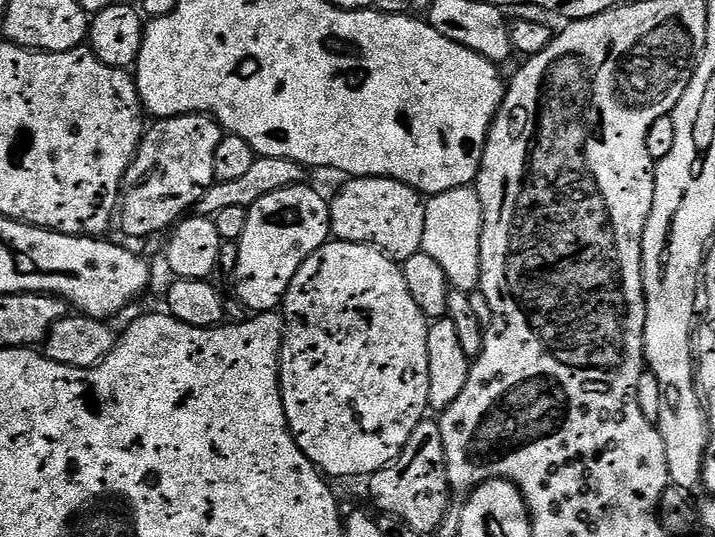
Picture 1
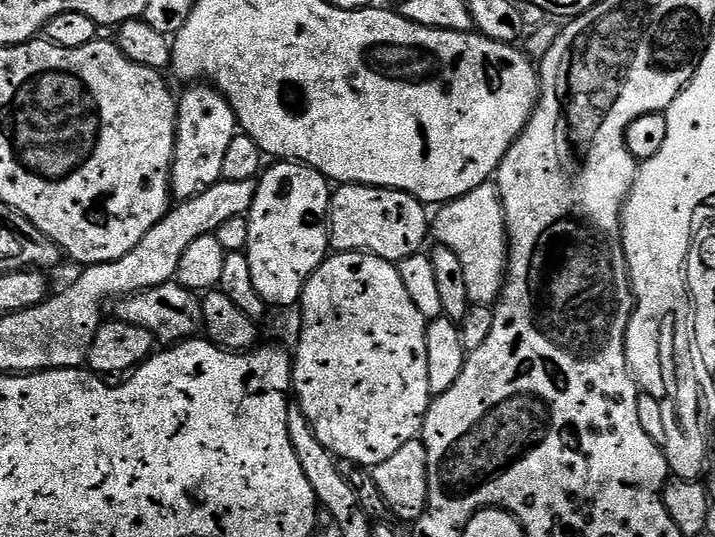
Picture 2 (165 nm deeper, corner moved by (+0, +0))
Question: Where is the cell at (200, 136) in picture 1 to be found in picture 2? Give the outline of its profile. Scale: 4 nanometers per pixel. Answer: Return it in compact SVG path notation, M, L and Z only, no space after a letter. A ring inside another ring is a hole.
M204 82L179 93L176 105L176 153L172 163L172 195L177 201L194 198L222 178L222 161L230 142L238 135L236 115L230 102Z

